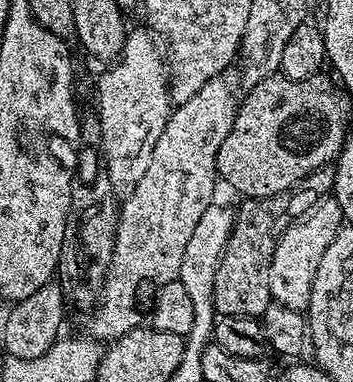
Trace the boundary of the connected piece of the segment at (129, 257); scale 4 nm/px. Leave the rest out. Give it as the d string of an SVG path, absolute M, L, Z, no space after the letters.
M233 67L224 69L222 73L215 75L215 79L207 79L207 83L203 83L203 87L199 87L199 91L195 91L195 95L187 99L187 103L176 106L170 113L167 127L163 127L163 135L159 135L159 143L155 143L155 152L151 155L151 163L147 166L143 179L139 179L135 191L131 191L131 195L120 202L115 252L109 264L109 274L105 276L105 287L99 294L99 304L92 310L93 318L90 319L87 330L90 338L112 343L127 331L138 328L142 324L141 313L137 310L137 292L141 285L156 287L180 278L183 250L187 248L187 242L191 240L203 211L207 211L207 207L215 201L213 192L219 186L219 147L223 147L223 139L227 139L235 123L239 104L237 89L240 90L241 86L240 72Z

